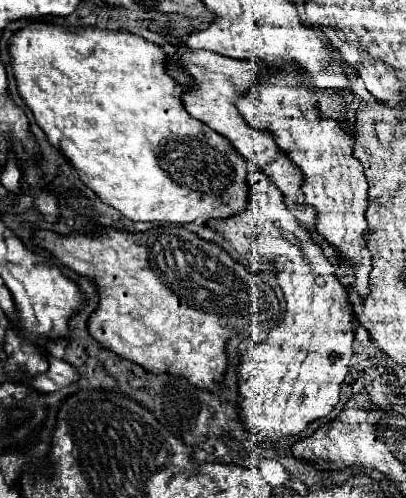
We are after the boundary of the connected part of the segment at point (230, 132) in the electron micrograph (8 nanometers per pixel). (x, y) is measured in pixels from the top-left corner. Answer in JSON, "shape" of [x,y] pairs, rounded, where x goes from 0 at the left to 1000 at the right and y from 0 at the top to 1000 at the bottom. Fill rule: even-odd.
{"shape":[[[441,92],[436,108],[421,112],[421,120],[431,129],[441,129],[446,137],[456,137],[456,145],[485,169],[480,181],[470,181],[451,193],[451,209],[456,209],[461,225],[475,237],[495,241],[500,249],[520,253],[520,261],[554,273],[589,309],[599,309],[613,325],[633,329],[692,378],[692,386],[702,390],[702,406],[707,406],[712,422],[722,426],[722,434],[746,454],[756,454],[756,462],[766,458],[766,466],[771,466],[776,462],[776,454],[771,454],[776,450],[776,418],[756,418],[746,406],[736,337],[727,337],[727,329],[717,329],[717,321],[697,305],[687,305],[687,293],[677,289],[677,281],[663,265],[623,261],[613,249],[599,245],[599,233],[579,217],[579,197],[599,193],[618,177],[618,165],[633,157],[638,137],[623,133],[623,124],[569,120],[569,116],[554,116],[530,104],[510,104],[510,100],[461,100],[456,92]]]}

